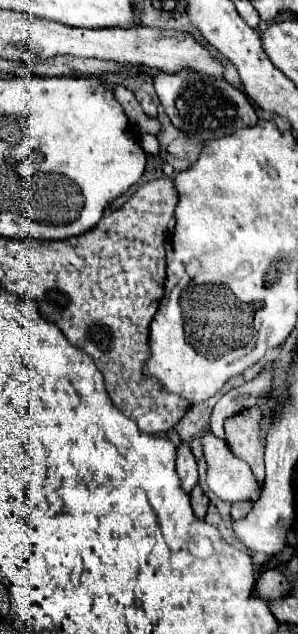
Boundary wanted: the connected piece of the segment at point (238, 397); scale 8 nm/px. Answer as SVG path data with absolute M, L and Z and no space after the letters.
M263 366L251 378L245 378L237 388L233 388L225 396L221 396L211 414L213 434L217 438L225 440L225 430L223 430L225 420L233 418L245 410L251 410L255 406L261 408L263 418L269 422L269 418L273 418L271 416L273 408L267 406L267 396L271 394L271 386L273 386L273 368Z

